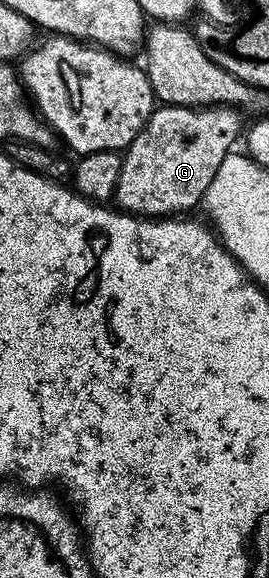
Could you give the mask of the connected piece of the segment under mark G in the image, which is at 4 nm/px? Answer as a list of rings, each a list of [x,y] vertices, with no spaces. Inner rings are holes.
[[[158,105],[147,124],[131,140],[131,144],[123,152],[119,184],[115,202],[126,214],[136,214],[143,218],[167,218],[185,216],[193,209],[200,207],[205,201],[207,188],[211,188],[211,180],[215,180],[215,172],[219,172],[219,164],[234,149],[233,141],[242,133],[242,111],[231,106],[166,106]]]

